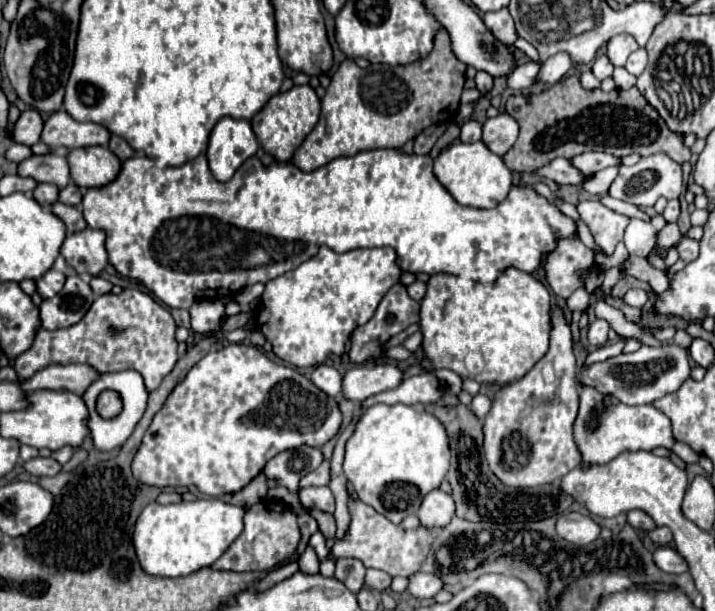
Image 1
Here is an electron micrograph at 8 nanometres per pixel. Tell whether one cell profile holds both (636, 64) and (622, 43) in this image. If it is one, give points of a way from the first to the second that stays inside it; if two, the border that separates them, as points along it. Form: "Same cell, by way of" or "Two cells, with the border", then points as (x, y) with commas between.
Two cells, with the border (625, 67), (625, 64), (627, 63), (629, 56), (633, 52), (635, 52), (635, 50), (638, 50), (640, 48)

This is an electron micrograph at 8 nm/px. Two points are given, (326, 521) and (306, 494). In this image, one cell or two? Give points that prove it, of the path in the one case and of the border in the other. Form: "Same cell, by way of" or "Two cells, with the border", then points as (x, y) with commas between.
Two cells, with the border (309, 510), (318, 510), (324, 513), (332, 514)

